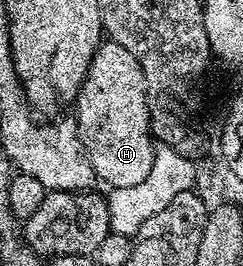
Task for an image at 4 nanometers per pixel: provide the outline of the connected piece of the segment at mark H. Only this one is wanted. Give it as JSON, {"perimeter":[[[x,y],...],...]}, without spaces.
{"perimeter":[[[104,38],[96,47],[80,93],[74,101],[74,119],[80,129],[80,141],[90,158],[97,181],[109,189],[138,186],[154,166],[156,144],[148,113],[148,85],[144,82],[142,66],[130,50],[118,42]]]}

